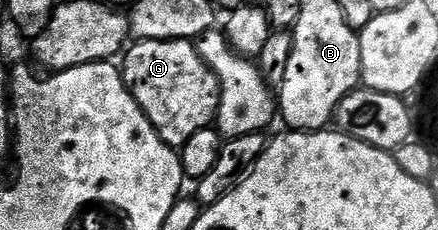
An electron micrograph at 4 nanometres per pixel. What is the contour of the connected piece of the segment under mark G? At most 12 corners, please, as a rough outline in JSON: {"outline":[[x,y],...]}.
{"outline":[[184,38],[137,40],[125,87],[168,146],[216,123],[221,85]]}

